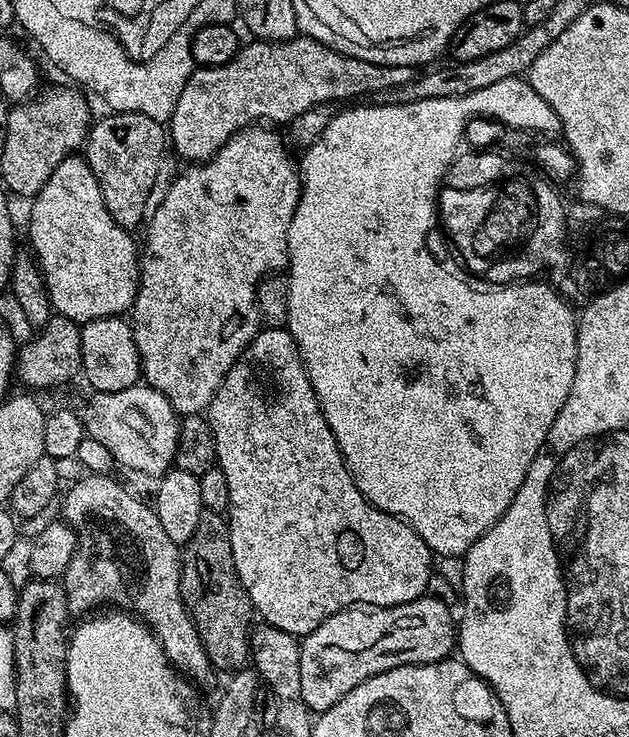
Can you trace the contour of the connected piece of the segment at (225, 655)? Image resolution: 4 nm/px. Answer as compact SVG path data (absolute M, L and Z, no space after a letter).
M204 512L198 518L194 538L183 545L180 557L180 597L202 638L202 646L213 669L231 674L250 660L250 629L254 624L254 609L250 594L238 578L234 566L234 550L230 546L227 519L219 512Z

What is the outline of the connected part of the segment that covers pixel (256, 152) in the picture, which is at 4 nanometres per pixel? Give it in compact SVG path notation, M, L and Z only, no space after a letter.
M253 126L242 128L236 131L227 142L224 143L212 157L203 162L193 163L185 172L180 172L172 180L172 185L164 192L160 205L153 207L150 212L150 219L147 221L148 237L142 240L142 255L139 257L140 274L138 287L136 289L136 300L130 309L130 323L134 342L138 346L140 355L140 370L143 383L149 388L158 390L170 402L170 406L181 417L203 413L211 404L214 394L222 386L230 366L240 357L244 347L256 337L262 321L260 311L256 305L256 287L260 281L269 274L276 274L288 263L288 231L290 222L294 218L294 210L300 201L300 186L302 183L302 172L291 160L290 149L285 137L280 136L279 131L268 126Z

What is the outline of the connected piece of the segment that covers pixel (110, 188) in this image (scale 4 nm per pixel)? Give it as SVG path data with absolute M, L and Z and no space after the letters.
M112 112L107 115L91 125L82 155L88 161L90 170L94 170L94 178L98 178L110 218L114 218L118 226L136 230L140 223L140 227L145 223L150 212L148 199L160 176L164 148L166 152L166 128L161 121L146 118L146 114Z

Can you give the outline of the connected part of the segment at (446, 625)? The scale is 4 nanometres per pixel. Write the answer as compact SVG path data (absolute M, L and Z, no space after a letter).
M425 594L414 602L389 608L353 606L326 618L318 630L299 641L302 698L312 714L325 712L354 686L386 670L407 664L433 664L449 659L458 644L458 624L449 605Z

